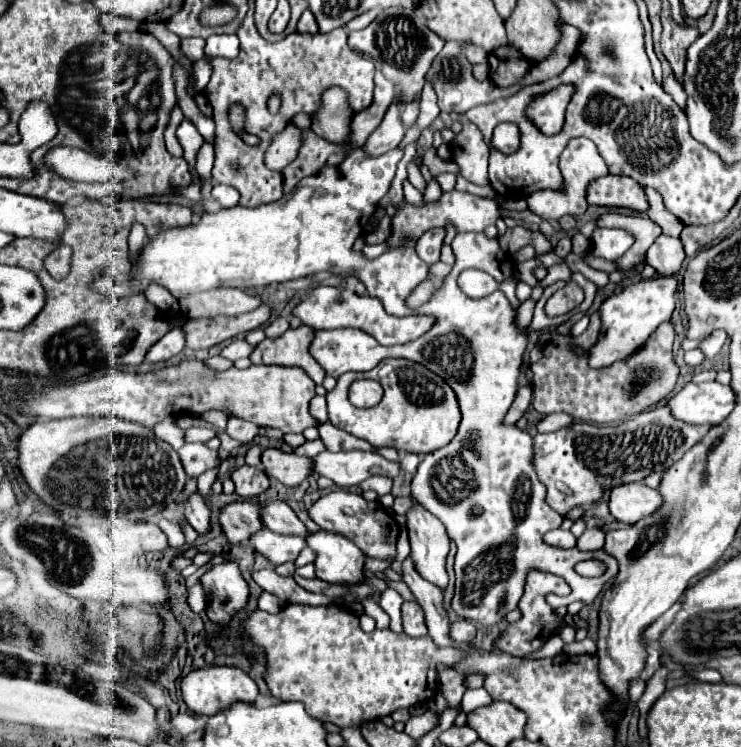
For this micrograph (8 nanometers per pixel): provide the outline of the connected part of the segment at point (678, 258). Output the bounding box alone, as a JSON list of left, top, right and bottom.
[646,236,684,274]

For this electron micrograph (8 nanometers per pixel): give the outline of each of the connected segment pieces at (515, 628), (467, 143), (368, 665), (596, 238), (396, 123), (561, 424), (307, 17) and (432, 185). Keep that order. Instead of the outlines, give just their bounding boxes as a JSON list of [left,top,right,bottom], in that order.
[[498,572,560,657],[452,124,488,186],[244,604,464,728],[592,228,634,260],[364,96,406,156],[538,414,574,432],[298,10,318,32],[424,178,442,202]]

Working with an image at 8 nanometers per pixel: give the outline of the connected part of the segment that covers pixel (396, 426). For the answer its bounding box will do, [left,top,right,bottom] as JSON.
[326,358,460,454]

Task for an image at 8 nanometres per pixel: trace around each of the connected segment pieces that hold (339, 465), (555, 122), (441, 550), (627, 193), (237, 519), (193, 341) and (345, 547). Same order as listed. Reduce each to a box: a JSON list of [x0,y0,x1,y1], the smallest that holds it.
[[312,452,400,488],[528,86,574,134],[406,500,450,590],[588,176,648,212],[220,502,262,544],[184,306,270,350],[304,530,364,584]]

